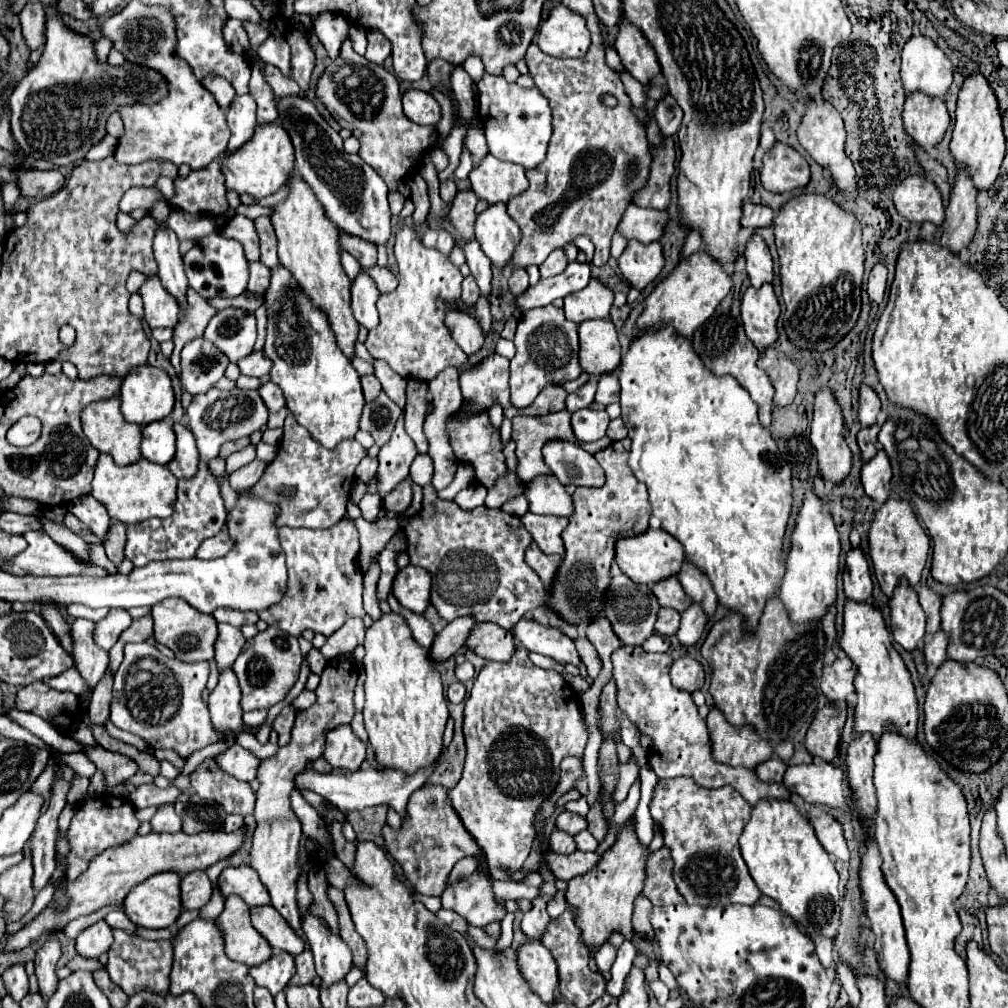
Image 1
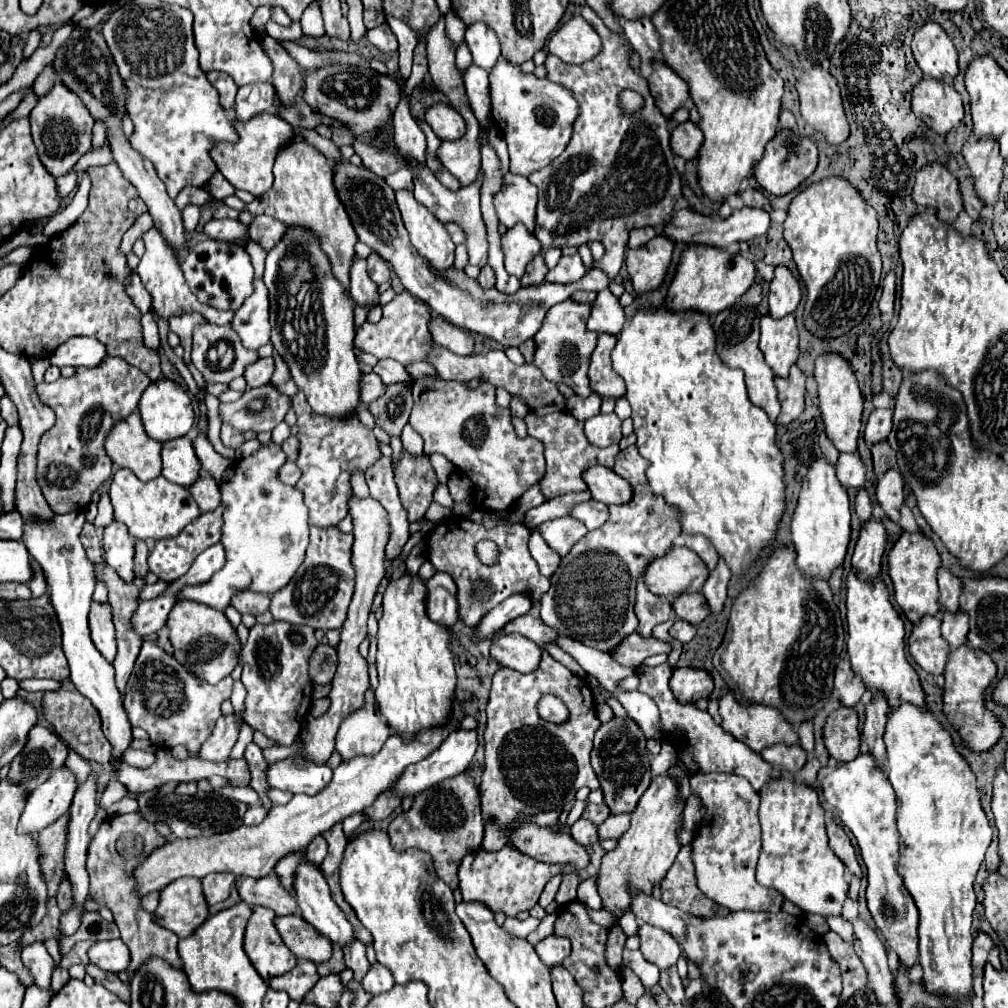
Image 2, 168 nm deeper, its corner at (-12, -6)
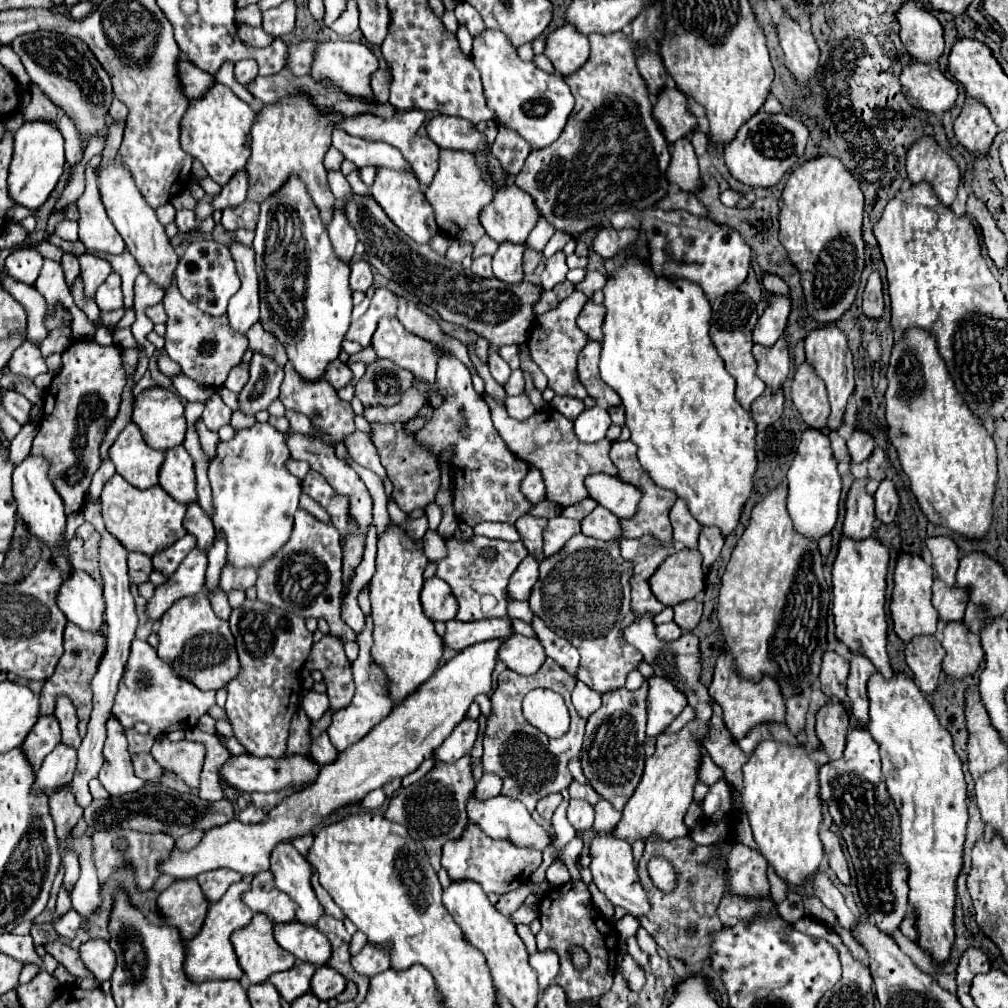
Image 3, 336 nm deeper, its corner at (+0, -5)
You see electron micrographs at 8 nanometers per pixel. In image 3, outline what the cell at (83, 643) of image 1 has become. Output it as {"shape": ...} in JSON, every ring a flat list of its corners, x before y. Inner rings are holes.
{"shape":[[72,568,64,578,58,596,58,608,64,616,84,630,98,630,104,618,104,596,102,584,96,582,88,572]]}

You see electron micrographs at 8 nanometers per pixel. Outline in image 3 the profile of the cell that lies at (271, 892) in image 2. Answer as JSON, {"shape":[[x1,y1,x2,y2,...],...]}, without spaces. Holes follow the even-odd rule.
{"shape":[[270,870,254,876,250,890,244,894,244,904,256,912,266,914,276,924,288,924,296,920,296,904,288,894,280,892,274,886,274,876]]}

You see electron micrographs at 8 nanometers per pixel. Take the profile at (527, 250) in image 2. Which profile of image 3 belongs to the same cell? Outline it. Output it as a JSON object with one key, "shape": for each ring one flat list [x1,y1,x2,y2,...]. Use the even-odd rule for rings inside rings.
{"shape":[[502,244,498,252,494,254,494,278,506,282,506,284,518,284,524,280,522,270,522,254,524,246,520,244]]}

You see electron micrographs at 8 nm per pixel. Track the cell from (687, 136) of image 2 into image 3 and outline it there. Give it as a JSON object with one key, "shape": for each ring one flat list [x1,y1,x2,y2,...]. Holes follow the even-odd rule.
{"shape":[[688,138,678,140,672,146,672,162,666,172,668,182,676,184,682,192,700,192,702,190,702,176,698,168,698,158,694,154,694,148]]}

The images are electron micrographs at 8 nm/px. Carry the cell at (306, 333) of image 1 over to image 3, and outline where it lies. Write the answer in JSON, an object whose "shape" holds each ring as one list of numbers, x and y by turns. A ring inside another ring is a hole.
{"shape":[[296,174,260,204,254,250,264,328,274,332,286,346,288,360,292,360,300,376,308,380,322,378,326,364,338,358,340,344,350,326,350,268,336,256,328,230,320,220,320,210]]}

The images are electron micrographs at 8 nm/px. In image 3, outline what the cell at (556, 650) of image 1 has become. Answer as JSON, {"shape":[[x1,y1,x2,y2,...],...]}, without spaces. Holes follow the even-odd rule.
{"shape":[[508,618,482,620,482,622,478,620,478,622,468,622,468,624,460,620,448,620,442,642,446,648,460,652,472,644,478,644,482,640,492,640,496,636,512,636]]}

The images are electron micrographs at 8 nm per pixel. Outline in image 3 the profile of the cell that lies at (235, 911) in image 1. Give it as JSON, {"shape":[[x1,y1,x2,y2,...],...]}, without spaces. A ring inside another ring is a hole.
{"shape":[[254,914,248,928,232,934,232,946,242,972,252,984,266,982,272,974,290,970,296,962,292,954,276,944,274,922,268,916]]}

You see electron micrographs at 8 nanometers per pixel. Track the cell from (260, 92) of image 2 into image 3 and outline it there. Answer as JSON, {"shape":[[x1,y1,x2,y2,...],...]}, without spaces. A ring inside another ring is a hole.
{"shape":[[240,60,234,68,234,74,236,74,236,80,246,86,248,82,252,82,256,76,258,76,258,64,256,60]]}

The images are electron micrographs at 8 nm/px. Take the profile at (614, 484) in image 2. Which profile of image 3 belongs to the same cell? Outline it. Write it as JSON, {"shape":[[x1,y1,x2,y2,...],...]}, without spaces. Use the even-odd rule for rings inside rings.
{"shape":[[592,474,586,480,590,496,604,508,608,508,618,518,632,518,636,514,642,490,614,476]]}

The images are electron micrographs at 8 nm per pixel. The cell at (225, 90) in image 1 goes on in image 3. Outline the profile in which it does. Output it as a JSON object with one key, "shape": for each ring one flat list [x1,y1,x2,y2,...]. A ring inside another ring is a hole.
{"shape":[[178,60,178,78,184,94,190,100,196,100,196,96,202,96,208,90,208,84,212,84,214,76,208,76,206,72,200,72,194,64,188,64,188,60]]}

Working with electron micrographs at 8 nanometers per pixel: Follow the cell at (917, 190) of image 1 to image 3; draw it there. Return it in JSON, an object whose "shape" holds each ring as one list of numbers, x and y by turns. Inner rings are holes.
{"shape":[[922,136,912,144,912,148,906,152,906,168,910,182,932,184,944,206,950,206,956,200,960,168,934,138]]}

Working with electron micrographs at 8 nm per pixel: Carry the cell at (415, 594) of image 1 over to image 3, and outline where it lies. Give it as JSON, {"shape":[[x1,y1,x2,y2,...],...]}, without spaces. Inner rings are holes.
{"shape":[[436,576,424,582,422,606,424,606,424,612,428,618,440,620,440,622,452,620,458,612,458,602,456,602,452,590,448,588,448,584,444,580,440,580]]}

